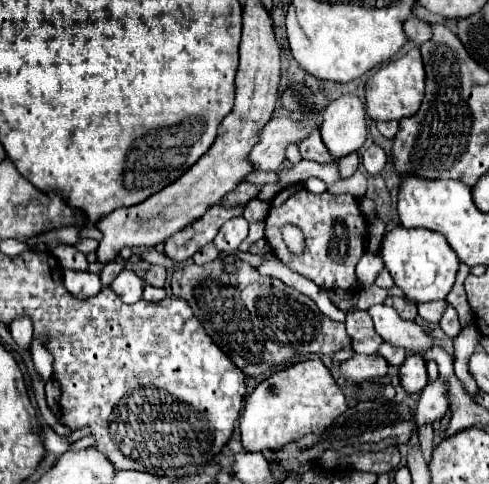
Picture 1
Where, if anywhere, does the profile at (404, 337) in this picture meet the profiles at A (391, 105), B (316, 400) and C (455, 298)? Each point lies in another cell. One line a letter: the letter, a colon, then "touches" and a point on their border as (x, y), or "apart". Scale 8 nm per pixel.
A: apart
B: apart
C: apart

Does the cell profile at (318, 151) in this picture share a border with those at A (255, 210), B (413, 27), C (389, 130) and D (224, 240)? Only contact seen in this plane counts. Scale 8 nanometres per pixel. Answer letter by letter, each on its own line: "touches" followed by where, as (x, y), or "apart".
A: apart
B: apart
C: apart
D: apart

